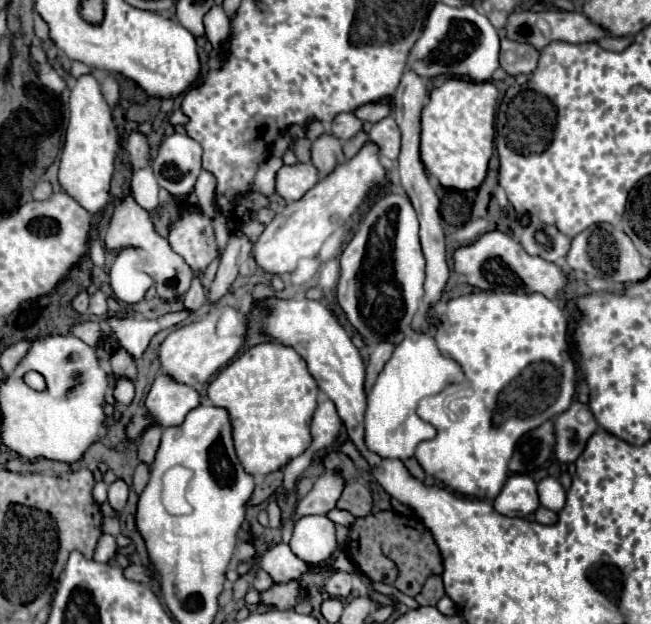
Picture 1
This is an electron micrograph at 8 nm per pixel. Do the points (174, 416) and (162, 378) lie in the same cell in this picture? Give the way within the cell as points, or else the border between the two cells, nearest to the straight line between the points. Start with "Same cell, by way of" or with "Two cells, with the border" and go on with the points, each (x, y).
Same cell, by way of (164, 399)

